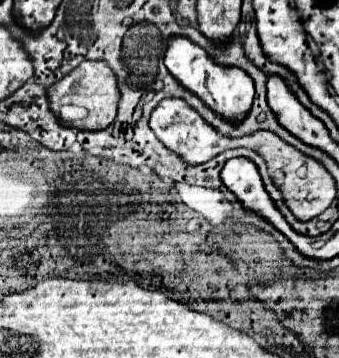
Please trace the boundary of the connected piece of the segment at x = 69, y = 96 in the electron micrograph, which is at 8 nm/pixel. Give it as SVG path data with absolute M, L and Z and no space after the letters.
M85 59L69 75L65 75L61 81L51 85L47 89L47 93L49 93L49 101L51 101L51 111L55 111L55 113L59 113L59 109L69 103L83 105L89 109L89 115L83 121L73 123L73 127L77 127L77 129L91 129L91 131L105 129L107 125L113 123L113 119L117 115L117 105L119 105L117 75L111 71L111 67L107 67L107 63L101 63L101 61Z

